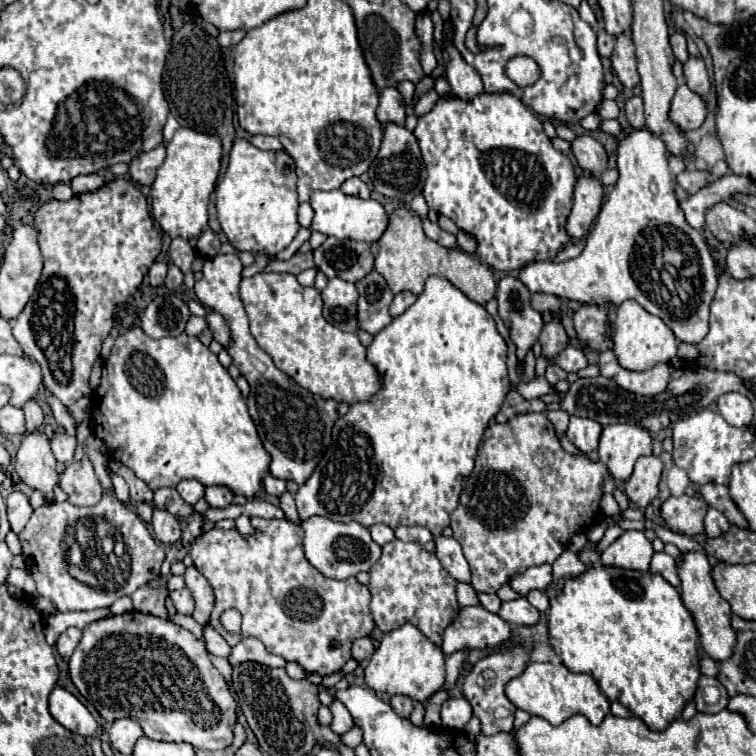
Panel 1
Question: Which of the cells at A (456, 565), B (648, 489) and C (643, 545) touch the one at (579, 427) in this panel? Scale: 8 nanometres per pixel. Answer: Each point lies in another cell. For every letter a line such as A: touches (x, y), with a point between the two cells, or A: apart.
A: apart
B: apart
C: apart

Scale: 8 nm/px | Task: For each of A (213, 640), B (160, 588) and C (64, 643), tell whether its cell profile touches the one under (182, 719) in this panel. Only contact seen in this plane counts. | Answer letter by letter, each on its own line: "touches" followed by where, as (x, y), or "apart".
A: touches (205, 646)
B: touches (151, 614)
C: touches (77, 644)

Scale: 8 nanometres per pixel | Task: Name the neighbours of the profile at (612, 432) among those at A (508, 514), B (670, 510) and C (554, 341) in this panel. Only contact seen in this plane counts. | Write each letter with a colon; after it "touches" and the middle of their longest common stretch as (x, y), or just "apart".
A: touches (606, 466)
B: apart
C: apart

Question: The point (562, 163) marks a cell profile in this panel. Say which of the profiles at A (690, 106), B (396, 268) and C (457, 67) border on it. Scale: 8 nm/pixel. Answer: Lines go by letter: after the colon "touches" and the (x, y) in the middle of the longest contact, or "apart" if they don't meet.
A: apart
B: touches (484, 264)
C: touches (469, 98)

